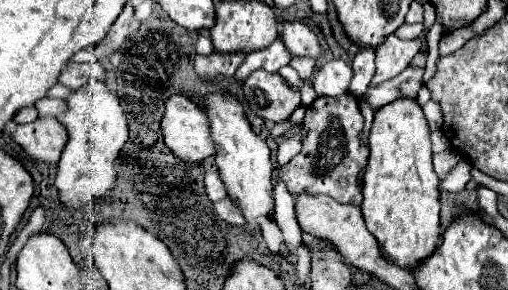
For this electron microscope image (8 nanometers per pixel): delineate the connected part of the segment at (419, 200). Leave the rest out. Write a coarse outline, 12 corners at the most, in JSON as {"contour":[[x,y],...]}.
{"contour":[[416,98],[374,112],[362,214],[398,266],[440,242]]}

